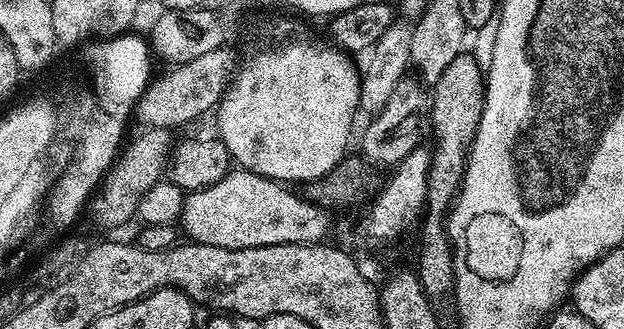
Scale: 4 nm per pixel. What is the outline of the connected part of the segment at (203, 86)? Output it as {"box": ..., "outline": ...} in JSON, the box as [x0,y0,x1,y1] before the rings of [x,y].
{"box":[136,46,236,129],"outline":[[[229,46],[217,47],[212,53],[204,53],[204,57],[196,57],[187,63],[180,63],[171,66],[170,71],[166,71],[162,76],[151,78],[150,82],[143,89],[141,97],[137,101],[136,119],[138,117],[139,124],[148,127],[169,127],[177,129],[185,123],[190,123],[193,119],[198,119],[201,115],[206,115],[215,110],[222,101],[222,95],[226,88],[230,85],[230,80],[236,70],[236,58],[230,52]]]}

